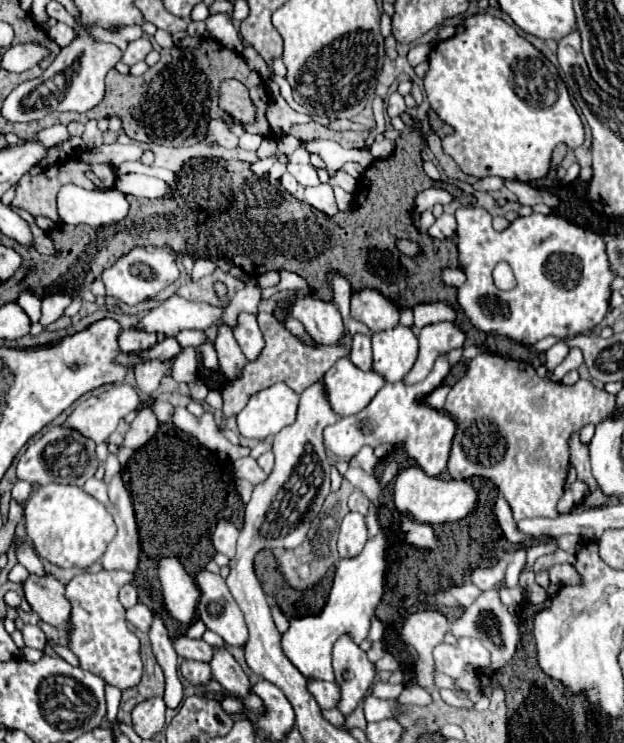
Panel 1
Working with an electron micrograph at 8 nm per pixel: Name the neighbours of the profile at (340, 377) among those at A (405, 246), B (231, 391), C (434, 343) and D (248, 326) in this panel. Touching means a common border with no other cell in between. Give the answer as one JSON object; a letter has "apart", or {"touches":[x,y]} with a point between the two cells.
{"A":"apart","B":{"touches":[334,363]},"C":"apart","D":"apart"}

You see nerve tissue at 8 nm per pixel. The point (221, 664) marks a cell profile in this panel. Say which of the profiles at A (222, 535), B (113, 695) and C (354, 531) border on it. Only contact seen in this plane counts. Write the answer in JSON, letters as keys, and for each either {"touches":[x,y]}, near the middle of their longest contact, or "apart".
{"A":"apart","B":"apart","C":"apart"}

